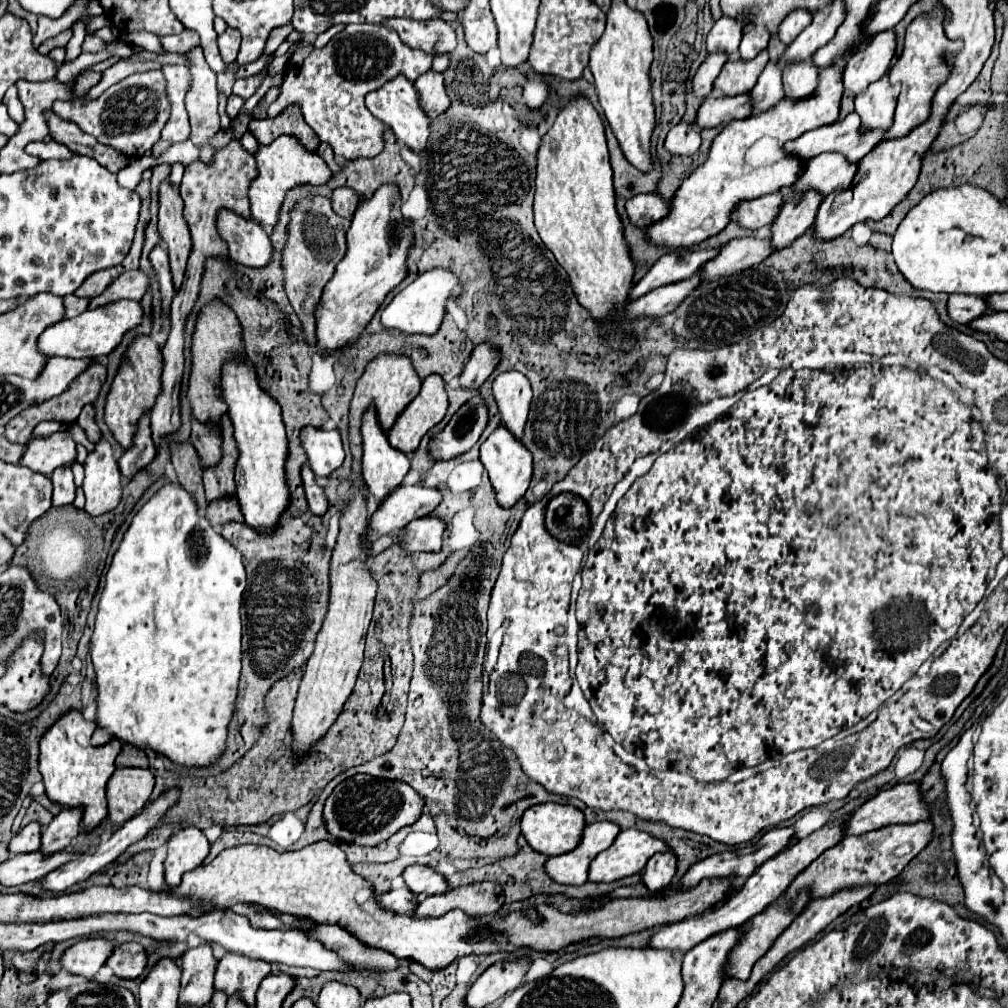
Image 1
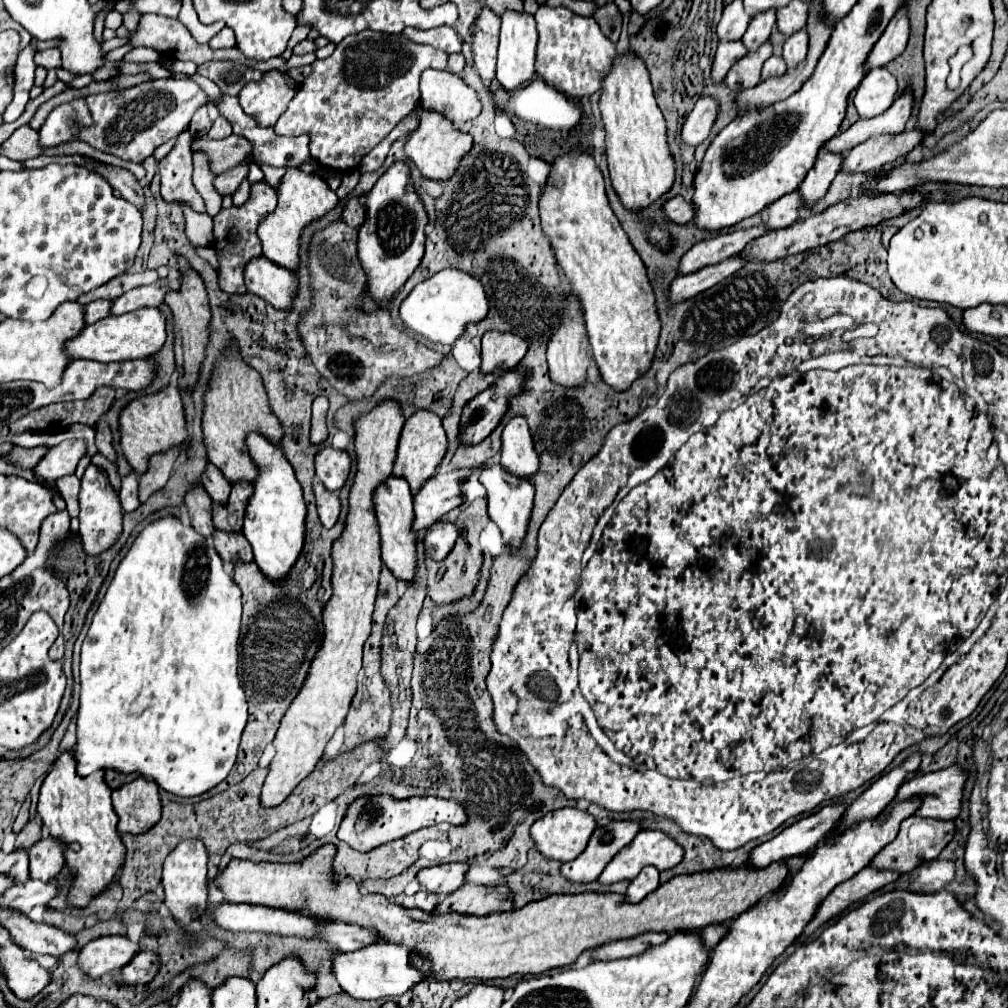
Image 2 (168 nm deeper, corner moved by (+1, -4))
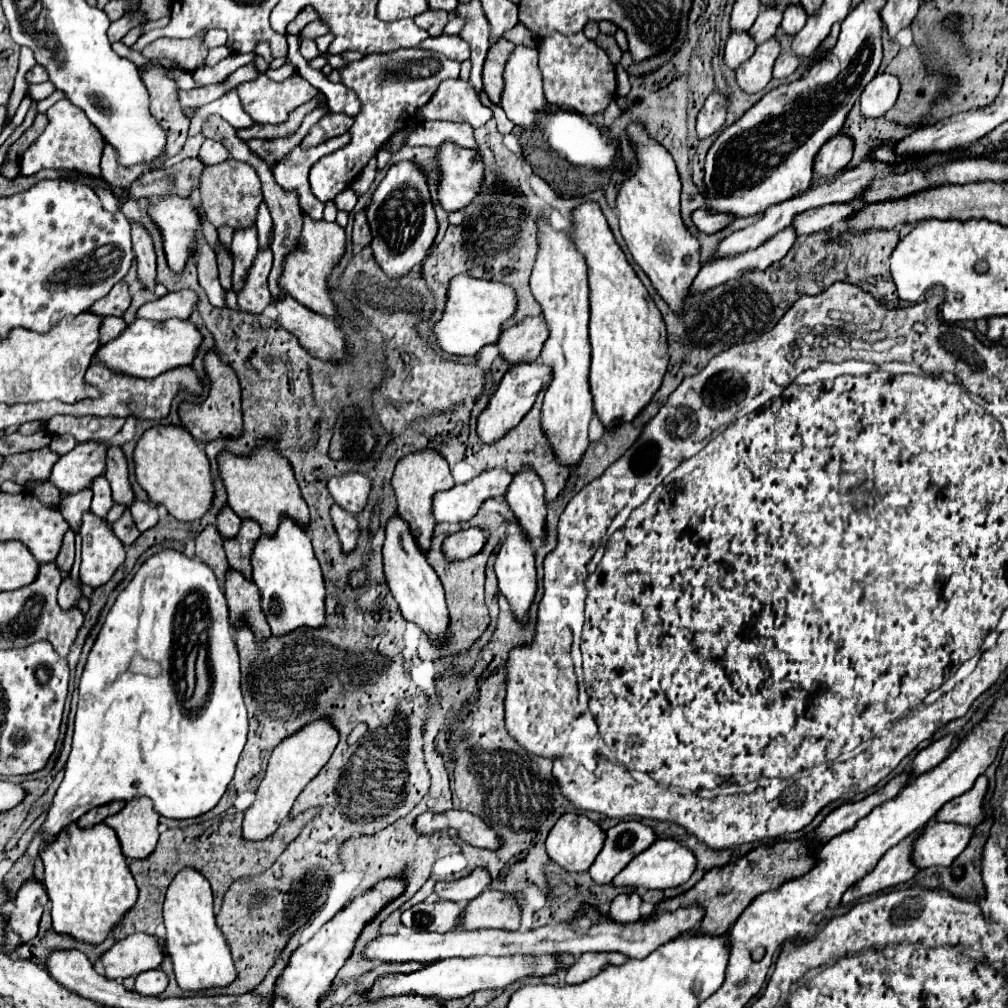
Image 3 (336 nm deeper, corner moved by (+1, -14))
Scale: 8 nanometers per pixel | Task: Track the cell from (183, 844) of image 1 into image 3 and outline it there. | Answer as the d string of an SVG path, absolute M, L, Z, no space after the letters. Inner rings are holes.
M184 868L166 892L164 924L168 954L174 962L174 976L182 990L200 992L208 988L224 988L236 980L236 968L228 942L214 920L212 890L208 880L194 868Z

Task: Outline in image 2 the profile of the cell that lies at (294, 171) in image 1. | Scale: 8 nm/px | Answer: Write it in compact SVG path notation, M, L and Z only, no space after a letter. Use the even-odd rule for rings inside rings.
M286 168L286 174L278 184L276 194L278 194L276 210L272 214L266 214L260 220L256 232L262 242L262 250L264 250L266 258L270 258L272 262L276 262L288 270L296 270L298 268L300 230L306 224L310 224L312 220L316 220L318 216L326 214L330 208L334 208L338 202L338 196L324 178L320 178L318 174L306 174L300 168Z

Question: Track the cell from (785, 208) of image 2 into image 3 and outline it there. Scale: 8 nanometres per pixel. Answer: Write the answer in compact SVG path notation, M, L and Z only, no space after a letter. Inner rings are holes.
M830 204L830 206L822 206L816 210L798 214L794 218L792 226L796 228L798 234L812 234L812 232L832 228L836 222L842 222L848 216L856 214L856 210L858 208L854 204Z

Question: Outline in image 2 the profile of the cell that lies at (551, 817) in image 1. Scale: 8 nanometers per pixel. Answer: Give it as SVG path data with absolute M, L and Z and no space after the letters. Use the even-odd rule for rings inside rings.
M562 808L538 818L530 828L530 836L546 858L570 862L584 852L594 828L596 822L588 812Z

